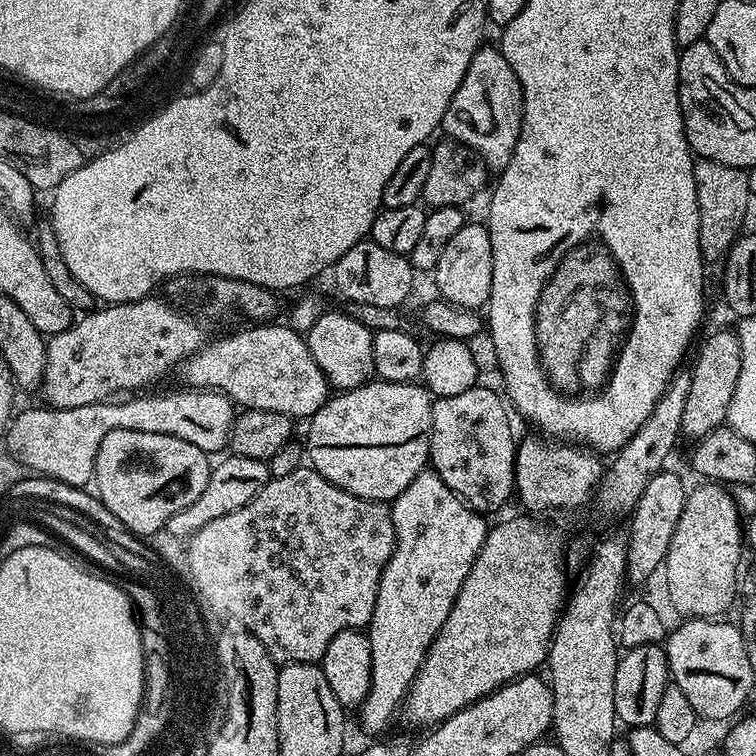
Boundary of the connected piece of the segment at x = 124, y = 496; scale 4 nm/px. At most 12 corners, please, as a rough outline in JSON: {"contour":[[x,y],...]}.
{"contour":[[114,429],[94,492],[152,538],[212,473],[182,438]]}

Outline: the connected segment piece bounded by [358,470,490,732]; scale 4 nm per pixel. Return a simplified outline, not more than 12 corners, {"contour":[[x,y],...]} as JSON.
{"contour":[[433,470],[391,501],[368,732],[397,719],[489,521]]}

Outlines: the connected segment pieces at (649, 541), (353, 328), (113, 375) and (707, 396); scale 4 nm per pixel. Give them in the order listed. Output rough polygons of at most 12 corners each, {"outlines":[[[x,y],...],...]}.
{"outlines":[[[654,474],[630,513],[626,576],[661,571],[689,489]],[[326,310],[306,334],[336,390],[362,387],[376,367],[371,328]],[[155,295],[47,337],[53,408],[144,390],[206,343]],[[731,327],[700,344],[681,433],[695,442],[728,419],[742,370]]]}

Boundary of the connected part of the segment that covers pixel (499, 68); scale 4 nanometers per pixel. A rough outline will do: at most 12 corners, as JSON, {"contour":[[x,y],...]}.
{"contour":[[481,46],[443,135],[502,170],[518,142],[524,87]]}

